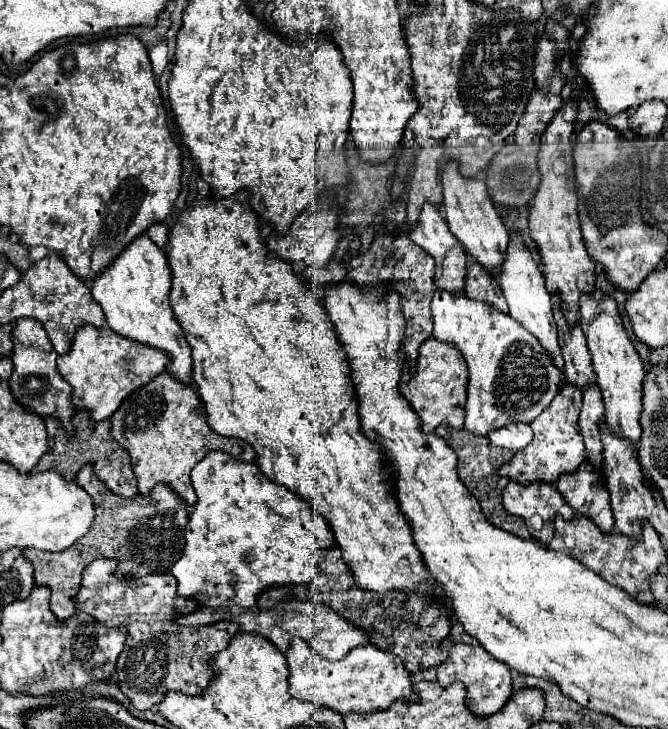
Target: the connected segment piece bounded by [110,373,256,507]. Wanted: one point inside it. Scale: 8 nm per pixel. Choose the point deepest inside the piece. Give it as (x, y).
(162, 426)

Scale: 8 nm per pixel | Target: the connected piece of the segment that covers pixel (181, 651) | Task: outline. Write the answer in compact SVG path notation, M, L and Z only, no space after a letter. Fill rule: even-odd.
M96 559L84 569L82 587L76 595L76 611L94 617L104 627L128 629L128 641L116 665L116 683L120 691L130 699L130 703L138 711L148 711L156 707L168 691L178 691L184 695L202 695L202 691L208 687L212 679L212 669L208 663L210 657L228 647L230 639L238 633L238 625L230 621L220 621L208 627L184 629L176 623L176 619L180 615L192 613L192 609L196 609L198 603L194 599L178 597L176 579L172 575L146 575L138 581L120 581L114 577L114 569L116 569L116 561L112 559Z

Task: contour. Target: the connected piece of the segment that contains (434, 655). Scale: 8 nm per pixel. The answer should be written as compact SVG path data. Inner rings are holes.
M334 545L326 551L320 551L318 557L318 577L312 579L306 585L282 585L282 587L270 587L258 597L260 609L270 609L272 605L278 605L280 601L314 601L330 607L334 613L342 615L350 625L362 629L368 633L368 639L372 645L376 645L382 651L390 651L396 657L402 659L404 669L408 673L418 673L430 667L440 665L446 659L446 653L442 653L440 645L450 633L450 619L448 613L440 603L434 605L432 599L428 599L422 593L366 593L354 585L352 573L348 571L344 559L340 557L340 549Z

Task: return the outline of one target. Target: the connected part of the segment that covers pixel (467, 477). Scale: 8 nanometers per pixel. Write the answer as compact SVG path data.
M440 425L436 429L436 433L440 437L446 439L446 443L454 449L456 457L458 457L458 477L460 481L468 487L468 491L478 499L480 507L482 507L482 513L484 517L488 519L488 523L492 523L494 527L500 527L512 535L518 535L522 539L530 539L530 533L524 525L524 519L522 517L514 517L510 513L504 513L504 507L502 507L502 489L506 487L508 479L506 477L498 477L498 469L510 461L512 457L512 451L508 449L502 449L502 447L492 447L488 437L476 437L472 433L466 433L464 429L452 429L448 425Z

